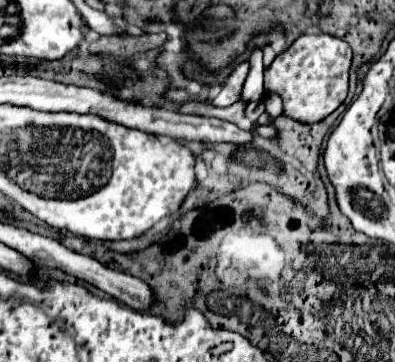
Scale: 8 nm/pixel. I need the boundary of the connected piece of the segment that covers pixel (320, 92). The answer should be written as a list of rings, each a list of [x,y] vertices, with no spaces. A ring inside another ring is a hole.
[[[299,35],[293,45],[279,53],[265,69],[265,93],[277,93],[283,99],[283,113],[287,117],[301,123],[317,123],[345,101],[351,57],[349,45],[333,35]]]

